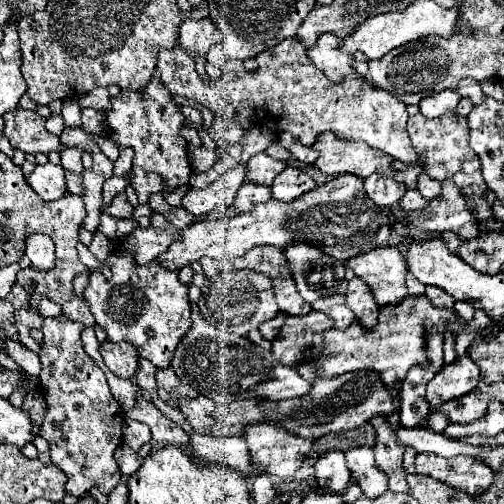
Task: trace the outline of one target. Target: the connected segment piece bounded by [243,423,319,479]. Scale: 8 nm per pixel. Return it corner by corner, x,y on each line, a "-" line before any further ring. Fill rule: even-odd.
251,425
245,431
245,441
251,451
253,467
267,471
281,479
295,473
295,463
309,457
313,445
319,439
303,439
301,435
289,433
283,427
273,425

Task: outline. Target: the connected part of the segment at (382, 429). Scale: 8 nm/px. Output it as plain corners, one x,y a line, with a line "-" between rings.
395,411
391,417
381,419
369,419
369,423
375,427
377,431
377,443
375,443
375,461
379,463
379,467
387,473
389,477
389,491
397,491
397,493
407,493
407,471
403,467
403,445
397,443
393,427
399,425
399,413

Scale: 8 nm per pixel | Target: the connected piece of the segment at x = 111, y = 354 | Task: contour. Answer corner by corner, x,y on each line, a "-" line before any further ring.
105,341
101,343
99,353
103,355
103,361
111,373
115,373
121,379
135,379
139,369
139,355
135,347
131,347
131,343

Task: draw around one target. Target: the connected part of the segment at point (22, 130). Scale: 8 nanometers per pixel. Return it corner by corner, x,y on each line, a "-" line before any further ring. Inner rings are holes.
15,107
5,115
7,139
15,149
25,153
49,153
61,145
59,135
53,135
45,129
45,119
37,115
37,111
27,111

